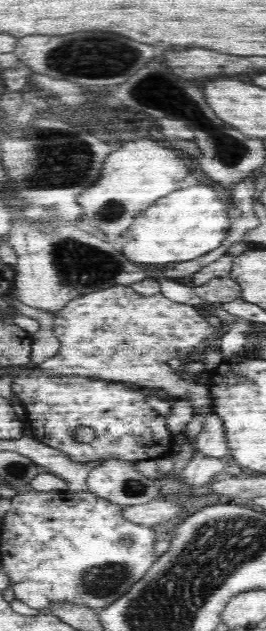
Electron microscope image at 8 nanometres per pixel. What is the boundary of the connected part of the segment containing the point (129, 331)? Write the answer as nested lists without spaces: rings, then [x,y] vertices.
[[[115,285],[109,289],[97,291],[97,293],[89,293],[85,297],[76,297],[75,301],[68,301],[54,316],[52,328],[60,341],[61,349],[51,359],[39,363],[33,369],[27,368],[29,372],[39,370],[47,376],[81,376],[134,383],[141,388],[164,389],[174,401],[186,399],[193,406],[195,414],[204,413],[206,417],[214,414],[214,410],[209,406],[210,403],[213,403],[209,391],[210,386],[183,379],[181,372],[171,369],[167,364],[167,361],[175,359],[175,357],[183,361],[192,360],[192,355],[197,349],[203,348],[216,339],[213,326],[205,320],[205,315],[198,307],[175,303],[175,301],[163,297],[161,293],[143,297],[143,295],[135,293],[131,287]]]

